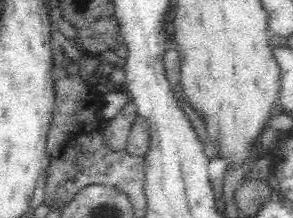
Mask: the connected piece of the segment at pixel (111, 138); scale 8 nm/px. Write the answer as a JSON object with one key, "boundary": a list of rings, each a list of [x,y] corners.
{"boundary":[[[133,102],[127,103],[113,119],[107,122],[105,131],[103,131],[105,146],[111,151],[126,149],[131,127],[133,127],[133,123],[135,123],[137,117],[137,107]]]}

